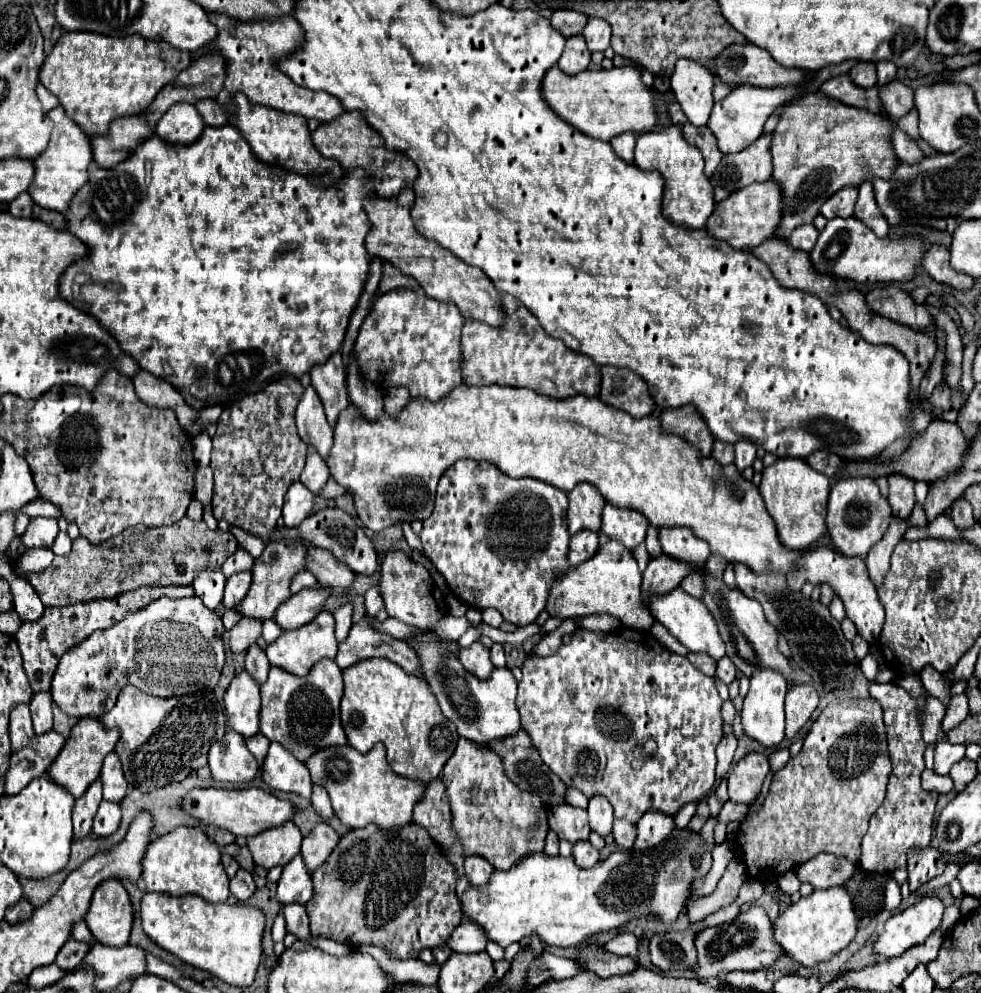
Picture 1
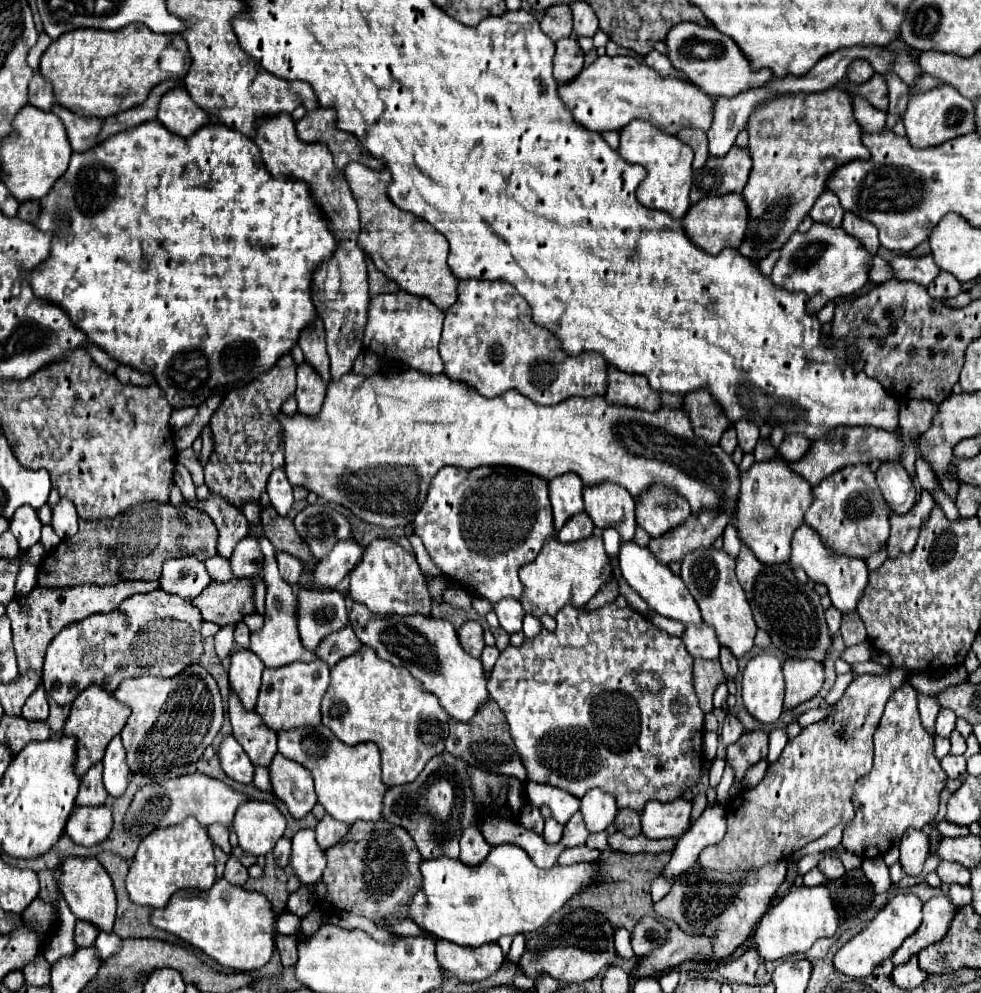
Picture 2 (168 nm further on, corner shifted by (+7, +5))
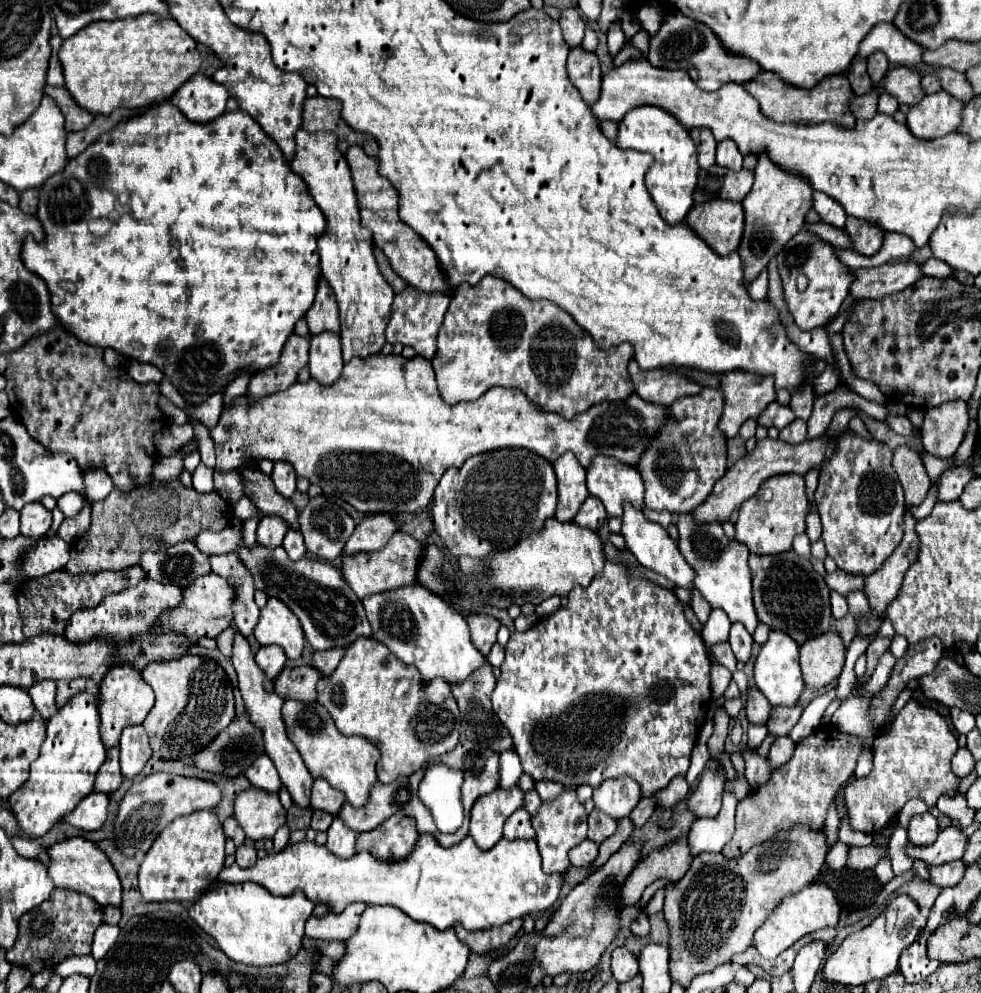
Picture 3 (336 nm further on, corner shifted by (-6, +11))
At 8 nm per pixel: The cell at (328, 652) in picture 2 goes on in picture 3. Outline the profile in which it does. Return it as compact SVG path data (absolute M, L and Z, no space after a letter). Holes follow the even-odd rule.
M329 649L329 651L313 651L311 655L311 665L321 671L323 675L331 675L335 667L339 665L345 649Z

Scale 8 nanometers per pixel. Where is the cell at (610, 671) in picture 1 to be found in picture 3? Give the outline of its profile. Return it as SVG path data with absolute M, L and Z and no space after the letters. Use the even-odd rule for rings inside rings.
M607 559L607 567L603 567L603 575L595 575L591 587L575 587L571 591L569 603L563 609L557 609L551 615L543 615L529 631L515 631L505 645L505 661L501 665L501 677L497 679L495 691L491 695L493 709L499 715L501 723L507 727L509 735L515 743L515 753L521 759L523 771L529 773L535 781L551 779L559 781L565 787L577 785L591 785L599 787L605 779L629 775L641 783L643 795L657 793L669 785L669 781L681 773L687 773L691 749L695 747L697 735L705 723L705 715L711 701L711 687L709 687L709 673L711 673L711 659L705 647L703 637L689 625L683 613L683 605L677 599L673 589L665 589L655 581L649 581L643 575L629 573L625 563Z

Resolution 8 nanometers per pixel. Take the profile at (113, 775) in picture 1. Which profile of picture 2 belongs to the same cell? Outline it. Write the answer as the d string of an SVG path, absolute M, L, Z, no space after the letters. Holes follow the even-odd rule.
M114 737L104 753L104 787L110 797L120 797L128 785L128 767L126 767L126 753L122 747L120 737Z

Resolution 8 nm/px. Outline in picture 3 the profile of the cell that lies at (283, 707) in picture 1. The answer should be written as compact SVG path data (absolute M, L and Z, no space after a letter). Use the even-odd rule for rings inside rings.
M309 665L303 667L285 667L275 679L275 691L283 699L297 699L311 703L317 699L315 685L321 673Z

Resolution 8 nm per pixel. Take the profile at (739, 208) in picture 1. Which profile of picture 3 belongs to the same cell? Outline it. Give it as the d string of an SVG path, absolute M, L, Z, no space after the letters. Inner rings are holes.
M707 201L703 205L693 205L685 217L689 225L717 255L729 255L737 251L743 233L743 207L733 201Z

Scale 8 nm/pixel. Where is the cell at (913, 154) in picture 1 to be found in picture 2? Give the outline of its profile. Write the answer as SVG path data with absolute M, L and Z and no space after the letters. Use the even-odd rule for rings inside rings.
M858 97L854 99L854 115L866 133L884 133L886 131L886 113L874 109L864 99L858 99Z

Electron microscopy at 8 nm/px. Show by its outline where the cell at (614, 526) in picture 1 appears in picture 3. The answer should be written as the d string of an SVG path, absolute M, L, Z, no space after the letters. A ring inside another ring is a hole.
M605 455L595 457L591 467L587 467L587 489L603 501L613 517L623 515L623 501L631 501L639 509L643 507L643 479L639 471Z

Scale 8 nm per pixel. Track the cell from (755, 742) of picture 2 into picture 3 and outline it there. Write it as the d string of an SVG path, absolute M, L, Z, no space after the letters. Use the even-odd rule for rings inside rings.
M795 703L795 707L773 707L771 717L767 721L769 733L775 737L787 735L793 729L793 725L799 721L803 709L805 707L801 703Z

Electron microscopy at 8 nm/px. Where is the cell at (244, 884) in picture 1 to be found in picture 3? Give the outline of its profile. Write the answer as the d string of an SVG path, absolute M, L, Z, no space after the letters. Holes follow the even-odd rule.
M249 845L237 847L237 865L239 867L251 867L255 861L257 861L257 853L253 847L249 847Z

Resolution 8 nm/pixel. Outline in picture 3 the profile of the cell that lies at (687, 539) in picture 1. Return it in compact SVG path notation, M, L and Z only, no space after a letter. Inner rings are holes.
M703 389L699 395L685 395L667 407L671 411L671 423L655 435L647 451L643 451L643 459L635 465L643 477L647 509L689 513L709 497L715 481L725 475L727 437L719 431L723 403L723 391Z

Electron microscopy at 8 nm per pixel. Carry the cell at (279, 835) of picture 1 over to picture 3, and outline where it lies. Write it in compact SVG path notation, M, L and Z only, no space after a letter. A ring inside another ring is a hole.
M255 787L241 791L235 799L233 817L251 839L269 839L285 823L285 811L279 797L259 791Z

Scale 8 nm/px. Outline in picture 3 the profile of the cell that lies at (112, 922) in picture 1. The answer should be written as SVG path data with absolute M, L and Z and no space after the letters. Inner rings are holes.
M71 837L71 839L65 839L61 843L53 843L47 849L47 855L49 855L47 871L49 871L49 877L53 879L55 887L71 889L71 891L77 891L77 893L85 893L85 895L93 897L103 907L121 903L121 881L119 881L119 875L113 869L113 865L107 859L107 855L93 841L89 841L85 837Z

